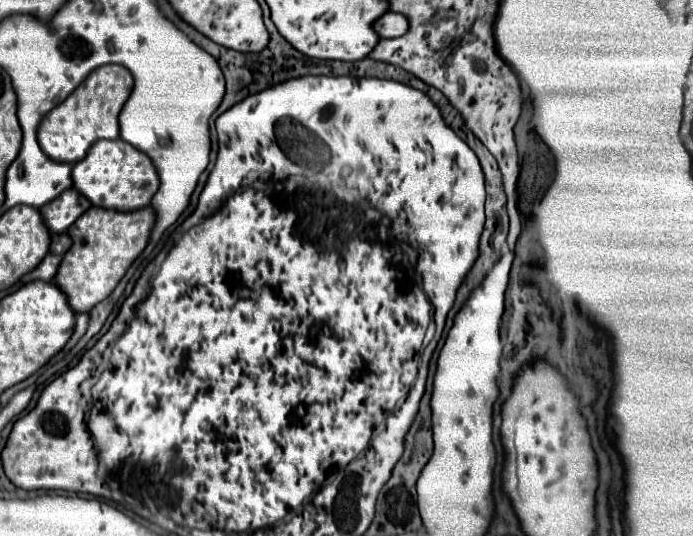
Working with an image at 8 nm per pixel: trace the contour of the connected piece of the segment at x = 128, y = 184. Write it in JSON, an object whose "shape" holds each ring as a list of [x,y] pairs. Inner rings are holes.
{"shape":[[[122,139],[94,143],[88,155],[74,165],[72,179],[74,187],[82,191],[82,195],[86,195],[92,205],[116,211],[134,211],[150,205],[150,199],[160,187],[152,159]]]}

